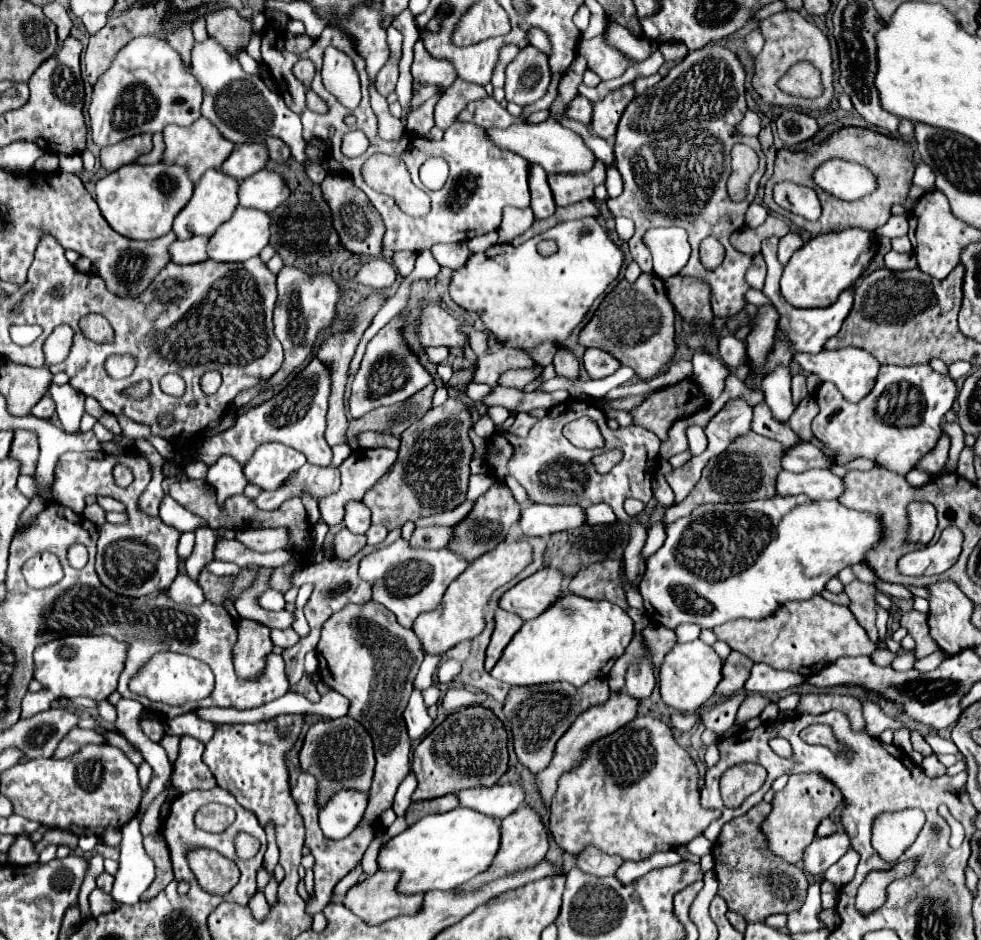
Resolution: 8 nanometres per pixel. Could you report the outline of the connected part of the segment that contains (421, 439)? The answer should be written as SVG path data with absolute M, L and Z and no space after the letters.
M447 400L443 406L429 410L421 420L411 424L401 434L401 448L395 464L363 496L363 502L373 512L373 524L383 524L387 530L395 530L407 520L415 522L423 516L453 510L465 502L469 462L473 454L467 436L469 428L471 416L459 400Z

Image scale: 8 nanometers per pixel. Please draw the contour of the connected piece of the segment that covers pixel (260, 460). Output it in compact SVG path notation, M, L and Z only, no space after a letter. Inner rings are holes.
M261 444L253 458L243 466L247 484L255 484L261 490L275 490L283 480L305 464L305 456L283 444Z

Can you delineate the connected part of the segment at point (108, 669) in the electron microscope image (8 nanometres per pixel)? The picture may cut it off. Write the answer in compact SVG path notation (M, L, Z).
M65 636L51 640L35 650L35 680L44 685L44 690L28 692L23 698L20 718L30 718L37 712L50 708L53 700L74 699L87 696L93 700L105 700L117 690L119 674L123 672L129 644L119 642L113 636Z

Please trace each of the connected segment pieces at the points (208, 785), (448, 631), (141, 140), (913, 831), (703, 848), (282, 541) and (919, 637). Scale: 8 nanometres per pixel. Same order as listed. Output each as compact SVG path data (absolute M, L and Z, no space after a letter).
M188 735L181 736L179 758L171 774L171 782L177 794L185 794L191 790L211 790L217 786L211 770L202 760L204 749L205 744L201 741Z
M523 540L519 542L501 542L495 550L483 554L475 562L469 564L469 568L447 588L443 602L439 608L431 612L423 612L415 624L413 632L423 644L423 654L443 654L445 650L453 648L455 644L463 640L473 640L483 630L483 616L485 606L491 598L491 594L513 580L527 564L531 562L531 546Z
M139 134L133 138L127 138L119 144L111 144L107 148L101 148L101 168L105 172L119 170L125 164L131 164L137 156L147 154L151 150L151 134Z
M919 808L883 812L873 820L872 846L885 862L893 864L915 842L923 824L925 814Z
M699 836L699 838L695 838L693 842L689 842L687 848L689 848L689 852L693 852L693 854L697 854L697 856L703 856L703 854L709 854L709 852L711 852L713 844L711 844L705 836Z
M283 528L273 530L239 530L237 540L255 552L273 552L287 546L287 532Z
M909 610L901 618L901 626L907 628L909 634L913 636L913 640L917 642L917 646L915 646L915 656L917 658L923 658L923 656L939 650L935 640L931 640L929 628L927 628L927 614L921 614L917 610Z

